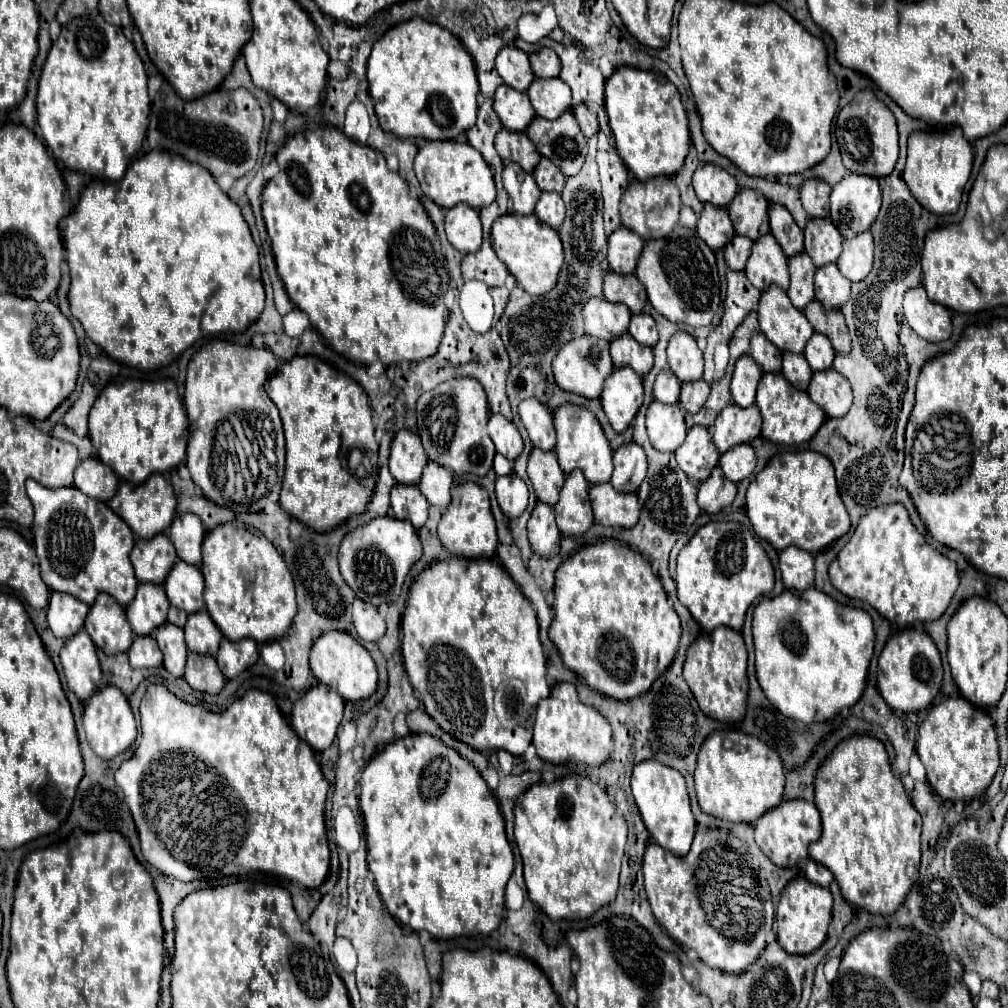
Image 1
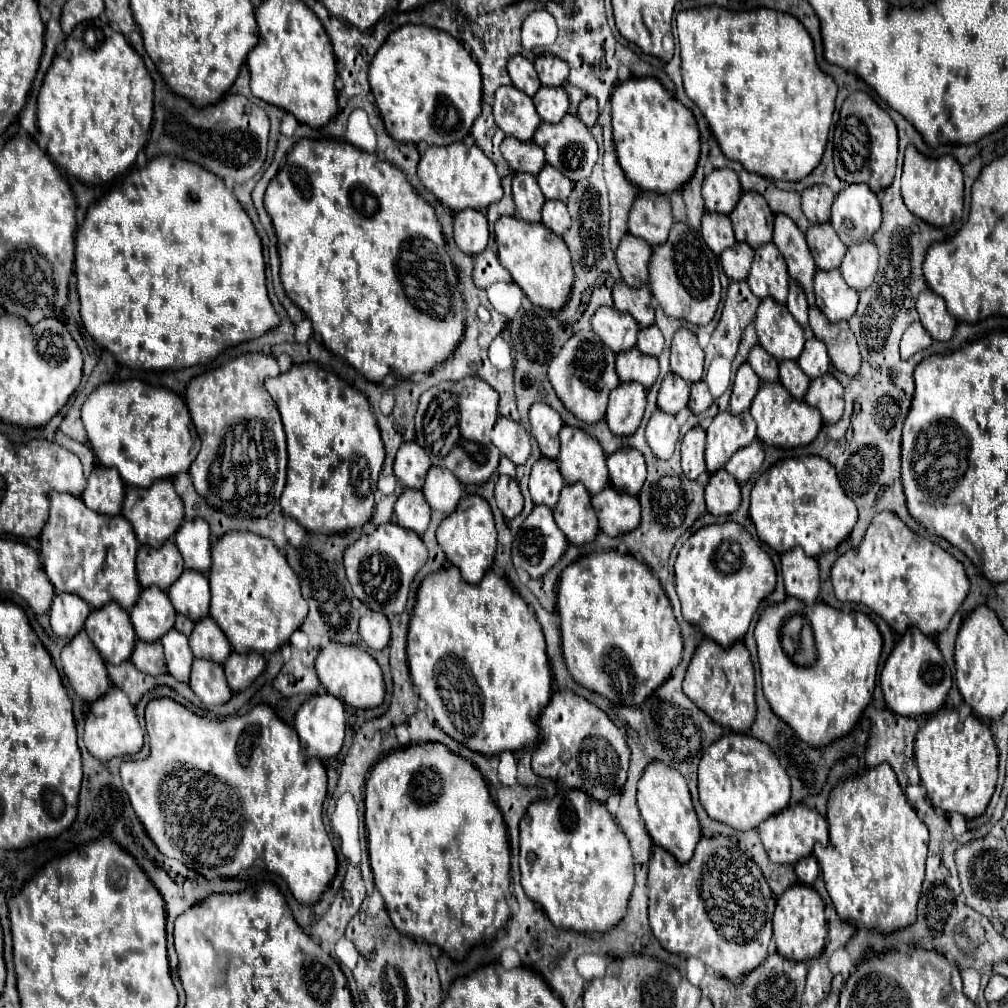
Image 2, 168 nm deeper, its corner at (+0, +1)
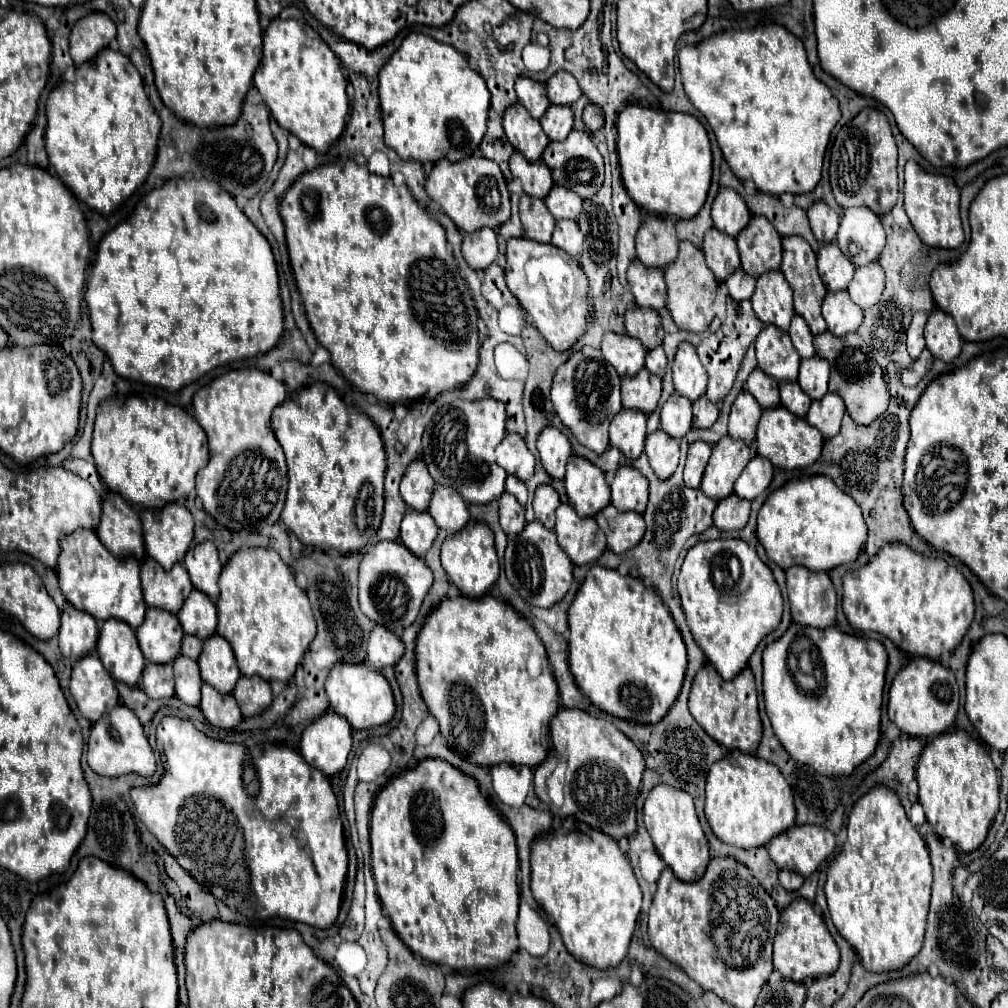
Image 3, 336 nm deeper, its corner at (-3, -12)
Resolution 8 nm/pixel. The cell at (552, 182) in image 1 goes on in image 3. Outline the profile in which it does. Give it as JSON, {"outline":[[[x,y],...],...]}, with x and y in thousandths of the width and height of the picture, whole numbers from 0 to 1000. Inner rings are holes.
{"outline":[[[553,183],[547,187],[547,190],[541,196],[541,202],[545,210],[551,214],[551,218],[559,218],[559,216],[570,218],[576,210],[576,200],[578,198],[570,190]]]}

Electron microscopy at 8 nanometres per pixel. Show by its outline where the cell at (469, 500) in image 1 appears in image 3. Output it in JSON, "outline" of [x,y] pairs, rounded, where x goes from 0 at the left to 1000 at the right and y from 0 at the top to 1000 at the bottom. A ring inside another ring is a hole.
{"outline":[[[467,518],[459,528],[443,534],[438,542],[438,560],[445,571],[445,575],[455,583],[457,589],[465,593],[475,593],[489,581],[495,571],[495,556],[491,548],[491,538],[487,526],[479,518]]]}

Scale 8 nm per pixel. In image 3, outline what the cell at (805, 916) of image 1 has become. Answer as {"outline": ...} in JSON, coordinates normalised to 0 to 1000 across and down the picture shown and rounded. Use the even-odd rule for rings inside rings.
{"outline":[[[791,891],[773,909],[771,927],[767,933],[767,958],[777,970],[797,974],[799,970],[814,970],[828,964],[832,956],[832,940],[824,931],[816,911],[807,903],[807,897]]]}

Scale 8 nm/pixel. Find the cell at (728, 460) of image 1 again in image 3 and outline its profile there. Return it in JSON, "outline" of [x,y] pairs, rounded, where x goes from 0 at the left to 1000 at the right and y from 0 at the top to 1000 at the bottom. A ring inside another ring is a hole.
{"outline":[[[749,452],[731,474],[729,490],[739,496],[747,496],[765,480],[765,474],[767,460],[763,456],[757,456],[757,452]]]}

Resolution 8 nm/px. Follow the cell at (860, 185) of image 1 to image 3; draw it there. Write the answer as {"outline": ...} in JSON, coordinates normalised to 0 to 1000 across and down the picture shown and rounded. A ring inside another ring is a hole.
{"outline":[[[856,204],[840,206],[832,222],[830,242],[848,264],[870,258],[878,246],[878,228],[872,214]]]}

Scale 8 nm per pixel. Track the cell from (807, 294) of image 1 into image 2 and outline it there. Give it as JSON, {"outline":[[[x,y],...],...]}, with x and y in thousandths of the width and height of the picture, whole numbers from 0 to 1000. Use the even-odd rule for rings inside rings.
{"outline":[[[788,279],[784,281],[784,293],[782,293],[780,305],[786,311],[786,314],[794,320],[794,324],[802,326],[802,301],[798,297],[798,291],[794,289],[794,283]]]}

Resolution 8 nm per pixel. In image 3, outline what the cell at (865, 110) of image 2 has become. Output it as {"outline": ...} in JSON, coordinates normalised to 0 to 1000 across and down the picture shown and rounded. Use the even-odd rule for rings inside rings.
{"outline":[[[856,107],[838,123],[824,147],[824,187],[836,206],[860,204],[870,214],[884,208],[890,198],[890,145],[880,115],[870,107]]]}

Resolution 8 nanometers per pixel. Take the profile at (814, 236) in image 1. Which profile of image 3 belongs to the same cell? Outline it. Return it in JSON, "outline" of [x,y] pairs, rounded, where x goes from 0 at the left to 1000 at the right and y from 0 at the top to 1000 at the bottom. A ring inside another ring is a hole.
{"outline":[[[828,240],[814,244],[811,250],[811,264],[814,278],[822,290],[838,288],[848,270],[848,264],[840,258],[840,254],[836,254],[836,250],[832,250],[832,244]]]}

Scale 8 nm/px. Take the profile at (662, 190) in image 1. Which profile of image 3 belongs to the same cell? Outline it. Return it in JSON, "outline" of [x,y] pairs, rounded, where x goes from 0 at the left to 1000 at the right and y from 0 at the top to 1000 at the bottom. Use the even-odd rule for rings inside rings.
{"outline":[[[642,212],[632,230],[632,256],[646,266],[660,266],[672,256],[674,238],[664,214]]]}

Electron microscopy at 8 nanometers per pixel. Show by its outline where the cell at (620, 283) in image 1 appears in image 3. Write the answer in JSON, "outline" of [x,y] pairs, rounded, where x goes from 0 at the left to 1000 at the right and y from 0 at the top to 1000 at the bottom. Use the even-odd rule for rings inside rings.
{"outline":[[[624,306],[620,310],[620,327],[624,333],[636,337],[636,341],[646,347],[658,339],[656,315],[646,306]]]}

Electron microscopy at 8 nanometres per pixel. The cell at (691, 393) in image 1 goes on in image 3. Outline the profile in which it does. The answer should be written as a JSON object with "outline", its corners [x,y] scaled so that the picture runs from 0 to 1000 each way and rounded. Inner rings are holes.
{"outline":[[[695,393],[688,399],[688,423],[689,425],[705,425],[709,417],[713,415],[713,407],[709,401],[701,397],[701,393]]]}

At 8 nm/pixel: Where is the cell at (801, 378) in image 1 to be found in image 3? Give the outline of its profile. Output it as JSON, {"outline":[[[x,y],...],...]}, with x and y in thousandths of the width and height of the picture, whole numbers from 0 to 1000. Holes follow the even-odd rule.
{"outline":[[[775,379],[773,387],[775,387],[775,401],[783,409],[787,409],[787,411],[797,415],[801,411],[805,395],[793,385],[793,381],[791,379]]]}

